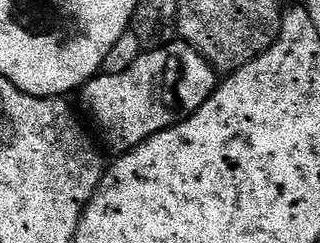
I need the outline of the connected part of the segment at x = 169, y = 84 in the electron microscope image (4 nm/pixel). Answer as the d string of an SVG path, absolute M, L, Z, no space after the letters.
M171 47L153 48L141 51L140 57L133 62L129 68L124 68L121 72L116 72L113 76L97 74L84 85L82 95L84 95L84 108L92 115L92 120L96 123L96 128L100 131L100 136L104 139L104 144L112 154L123 154L131 152L142 142L146 142L151 136L158 135L171 128L181 118L194 113L202 106L205 98L212 93L213 88L218 83L217 73L207 64L203 58L184 50L179 56L176 52L171 52Z

